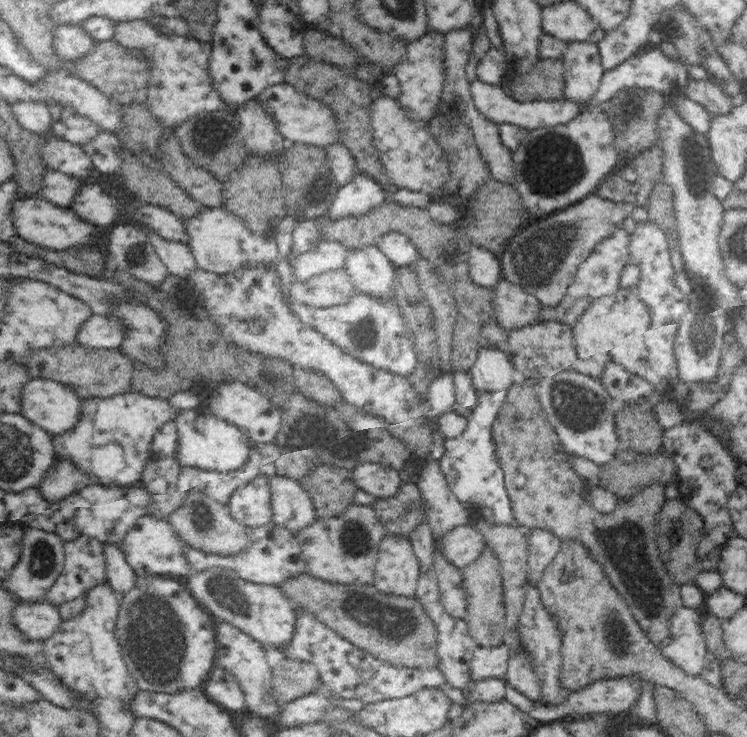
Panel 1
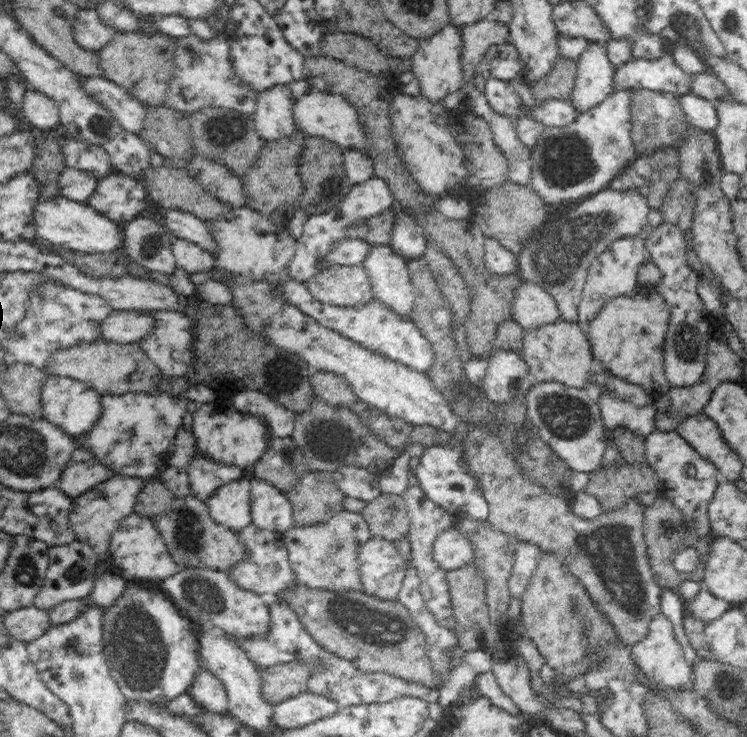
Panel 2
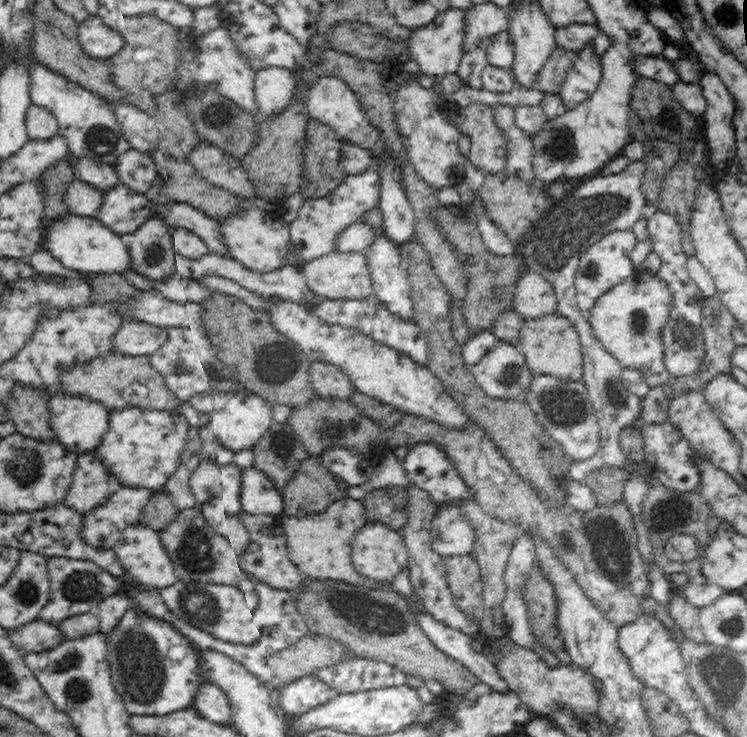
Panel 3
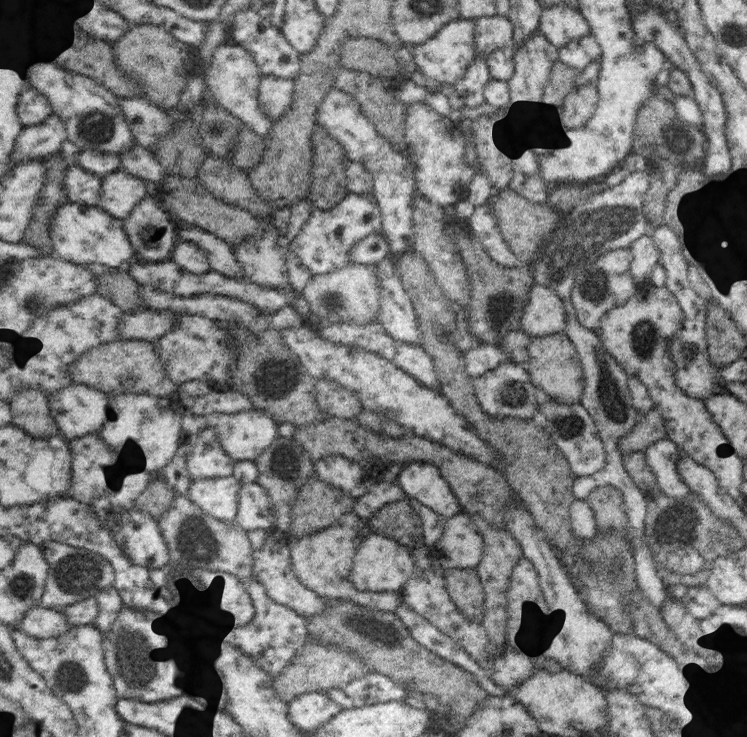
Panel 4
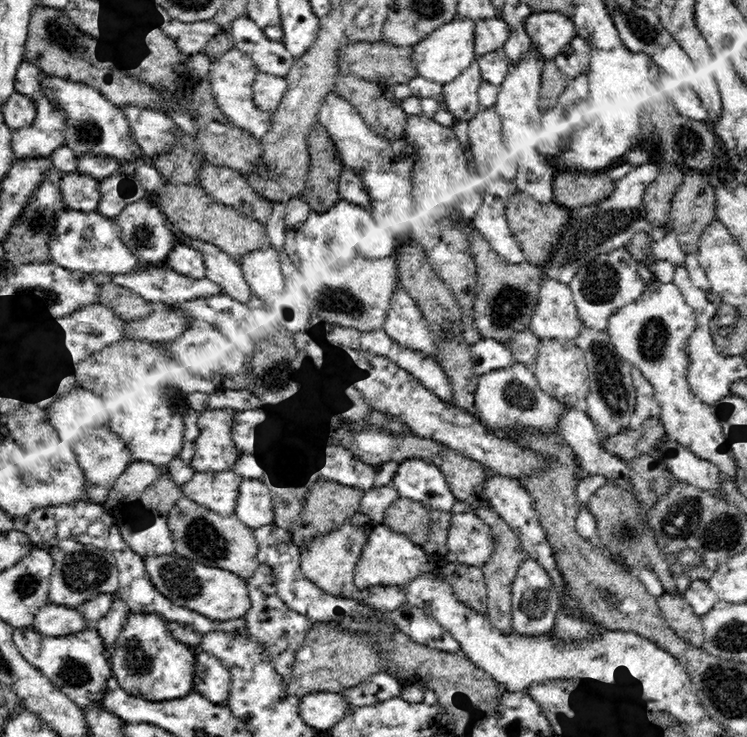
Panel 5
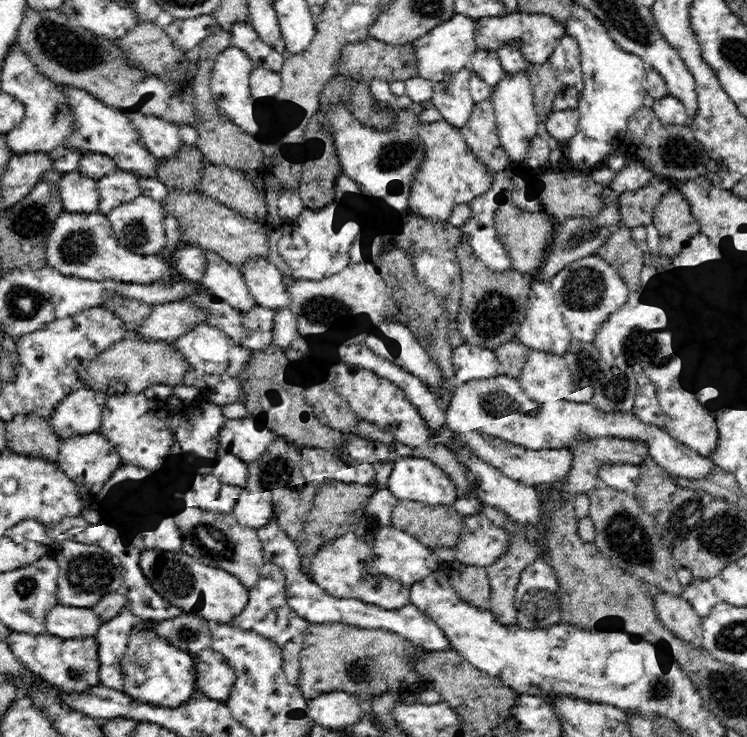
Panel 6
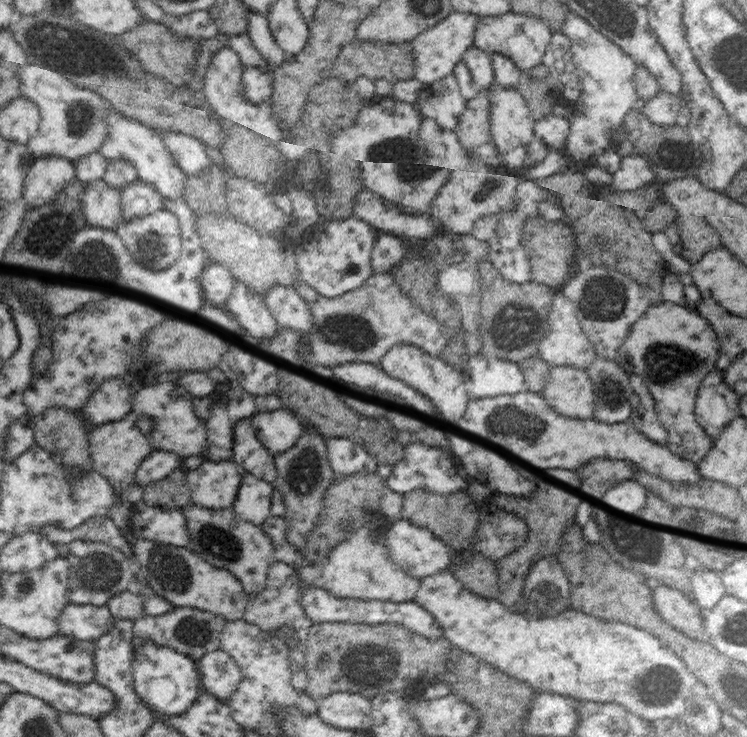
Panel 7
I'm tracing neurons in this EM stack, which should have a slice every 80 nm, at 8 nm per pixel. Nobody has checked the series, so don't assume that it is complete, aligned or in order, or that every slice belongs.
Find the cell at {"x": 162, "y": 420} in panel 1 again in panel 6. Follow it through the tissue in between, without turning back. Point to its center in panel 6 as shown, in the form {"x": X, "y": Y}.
{"x": 141, "y": 436}

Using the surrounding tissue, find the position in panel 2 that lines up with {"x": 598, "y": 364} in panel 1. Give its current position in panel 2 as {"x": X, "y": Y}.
{"x": 583, "y": 368}

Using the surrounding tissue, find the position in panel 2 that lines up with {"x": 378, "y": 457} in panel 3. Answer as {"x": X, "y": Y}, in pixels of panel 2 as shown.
{"x": 381, "y": 471}

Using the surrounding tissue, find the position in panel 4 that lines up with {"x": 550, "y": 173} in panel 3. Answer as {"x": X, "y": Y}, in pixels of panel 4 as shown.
{"x": 553, "y": 187}

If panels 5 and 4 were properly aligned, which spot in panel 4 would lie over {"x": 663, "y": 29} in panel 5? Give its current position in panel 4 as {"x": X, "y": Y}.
{"x": 669, "y": 26}

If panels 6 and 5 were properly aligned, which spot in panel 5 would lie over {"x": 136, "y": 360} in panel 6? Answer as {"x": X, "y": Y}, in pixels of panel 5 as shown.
{"x": 141, "y": 361}

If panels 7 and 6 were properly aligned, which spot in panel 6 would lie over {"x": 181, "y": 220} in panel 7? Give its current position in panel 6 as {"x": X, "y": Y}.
{"x": 163, "y": 205}

